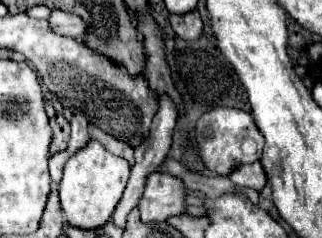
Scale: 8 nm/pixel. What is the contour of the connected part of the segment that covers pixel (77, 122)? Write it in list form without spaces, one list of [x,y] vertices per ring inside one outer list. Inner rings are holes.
[[[73,116],[71,118],[71,140],[69,140],[69,152],[75,152],[79,148],[85,146],[85,142],[89,140],[89,134],[87,134],[87,118],[83,116]]]

